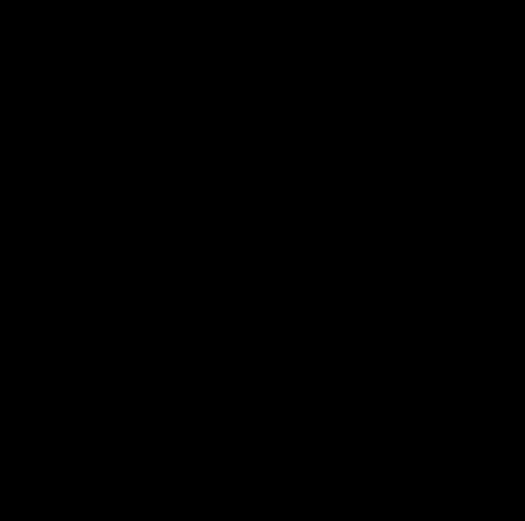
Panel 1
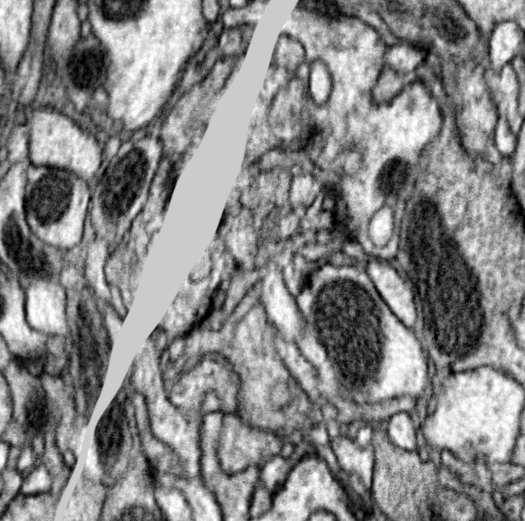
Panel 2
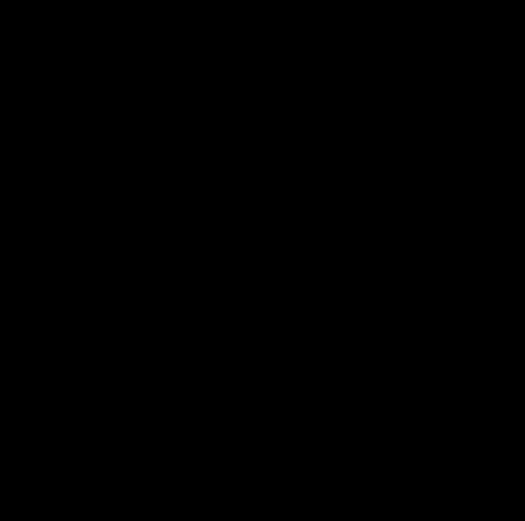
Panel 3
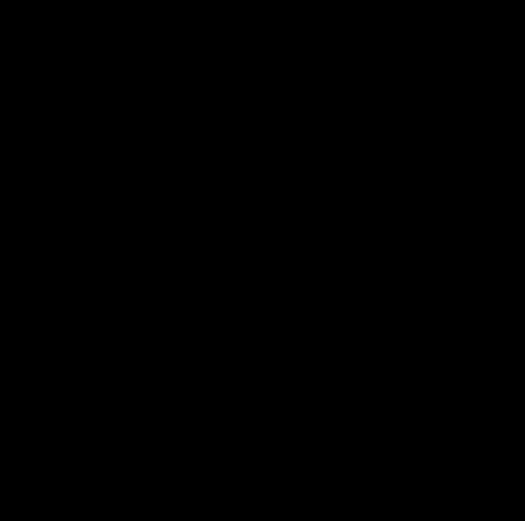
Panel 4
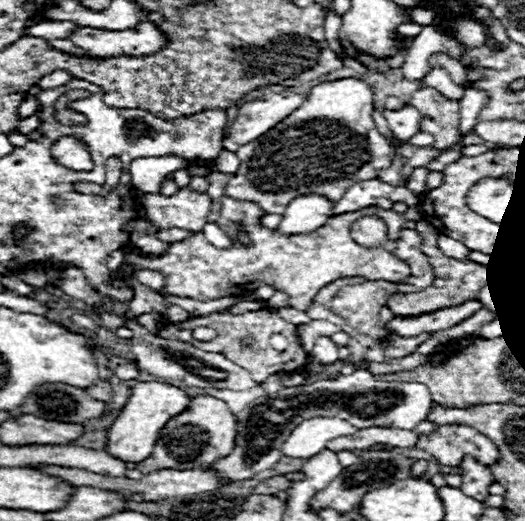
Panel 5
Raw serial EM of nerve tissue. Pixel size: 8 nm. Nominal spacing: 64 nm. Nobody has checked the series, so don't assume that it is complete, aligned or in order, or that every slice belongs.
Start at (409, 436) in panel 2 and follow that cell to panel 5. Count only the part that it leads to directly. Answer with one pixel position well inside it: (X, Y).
(405, 124)

